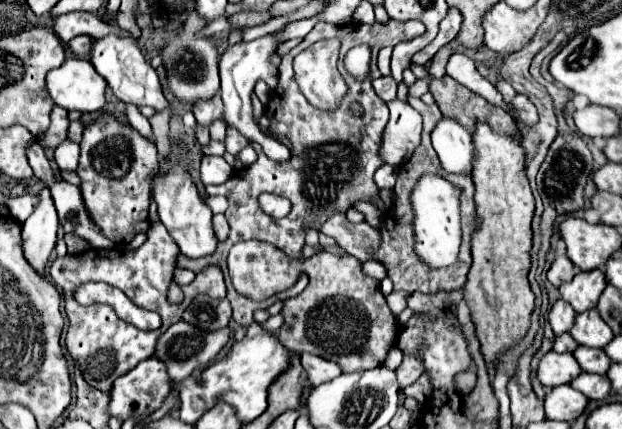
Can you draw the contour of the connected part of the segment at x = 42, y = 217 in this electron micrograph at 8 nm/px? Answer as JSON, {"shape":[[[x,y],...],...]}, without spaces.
{"shape":[[[42,188],[38,192],[38,198],[40,198],[38,206],[28,216],[28,220],[22,224],[22,246],[24,246],[24,256],[28,258],[30,266],[36,272],[48,276],[44,268],[56,246],[58,214],[56,214],[48,188]]]}

